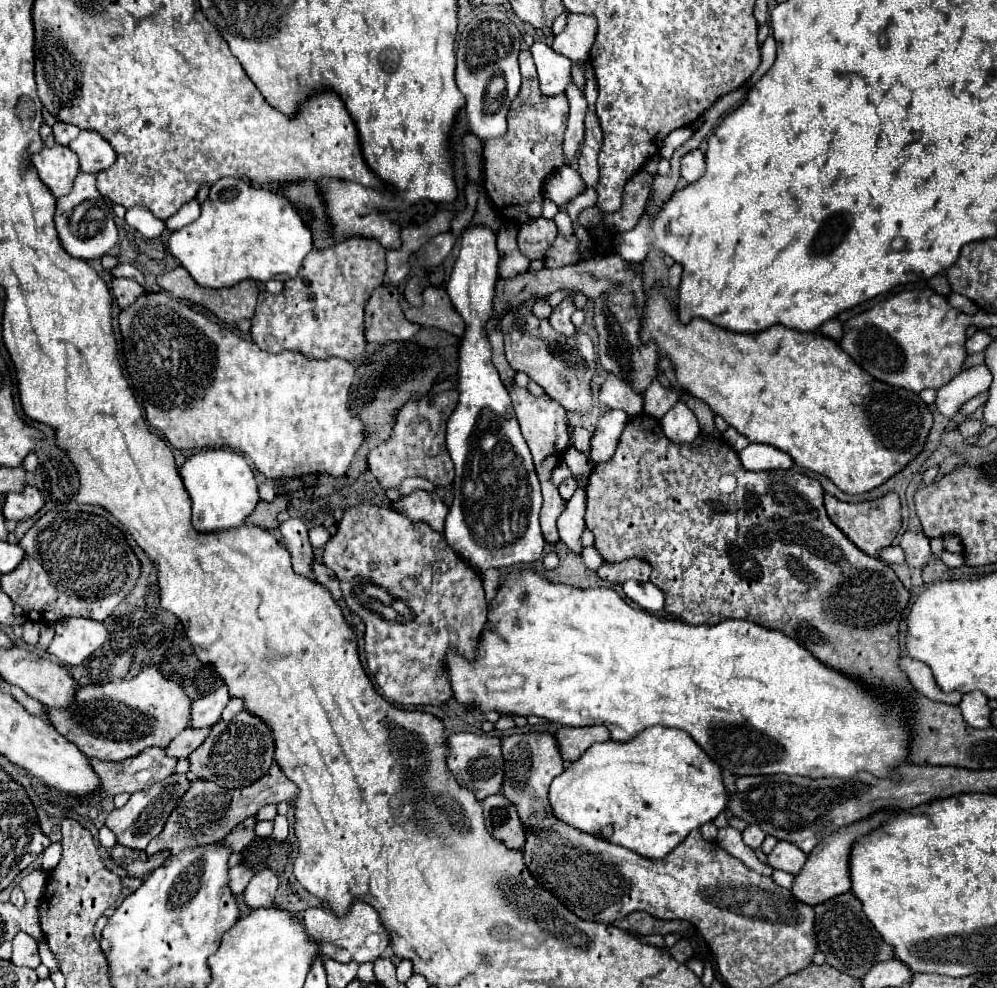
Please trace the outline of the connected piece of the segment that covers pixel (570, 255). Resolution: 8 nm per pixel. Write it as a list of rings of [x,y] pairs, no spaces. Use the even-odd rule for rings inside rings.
[[[558,236],[556,242],[554,242],[554,248],[550,248],[546,252],[546,266],[558,268],[558,266],[564,266],[564,264],[576,264],[578,262],[576,248],[578,248],[578,242],[576,242],[574,236],[570,240],[564,240],[562,236]]]

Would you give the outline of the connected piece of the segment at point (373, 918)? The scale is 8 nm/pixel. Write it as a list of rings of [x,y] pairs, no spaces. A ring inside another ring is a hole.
[[[352,900],[352,906],[344,916],[336,916],[328,906],[306,908],[304,928],[310,938],[318,938],[322,942],[324,956],[338,962],[374,962],[390,946],[390,932],[386,932],[386,926],[382,924],[378,912],[362,900]]]

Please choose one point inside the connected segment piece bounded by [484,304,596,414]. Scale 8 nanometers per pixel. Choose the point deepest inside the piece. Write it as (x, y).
(563, 366)

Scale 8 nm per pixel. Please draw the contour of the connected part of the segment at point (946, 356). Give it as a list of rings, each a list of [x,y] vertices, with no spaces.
[[[916,288],[916,290],[902,290],[886,298],[884,302],[876,304],[874,308],[844,322],[842,324],[844,334],[838,344],[862,370],[866,370],[872,378],[880,382],[912,392],[922,392],[926,388],[940,390],[962,368],[962,362],[966,358],[964,342],[968,326],[970,326],[970,316],[954,310],[944,296],[936,294],[930,288]]]

